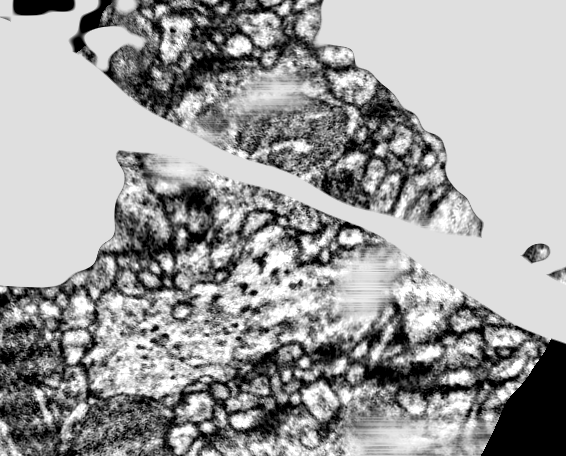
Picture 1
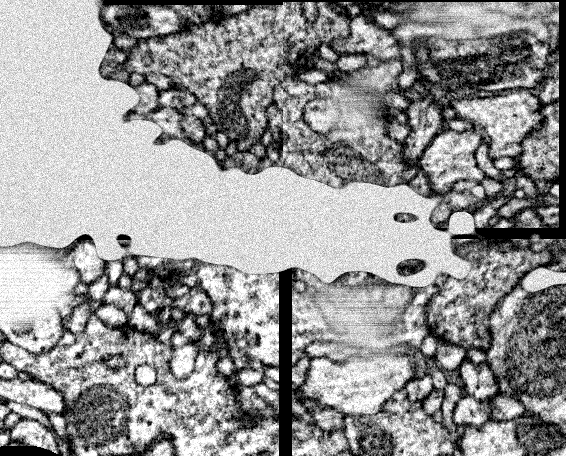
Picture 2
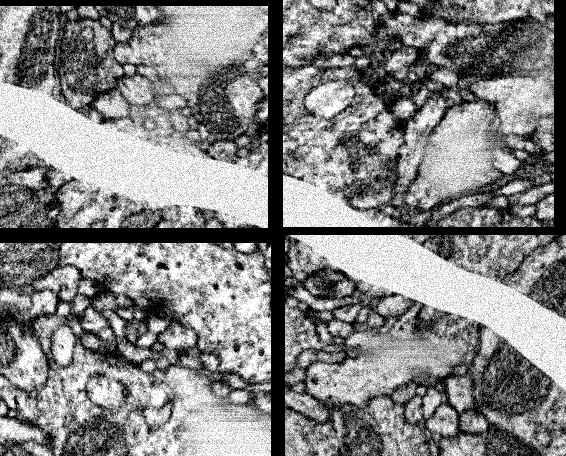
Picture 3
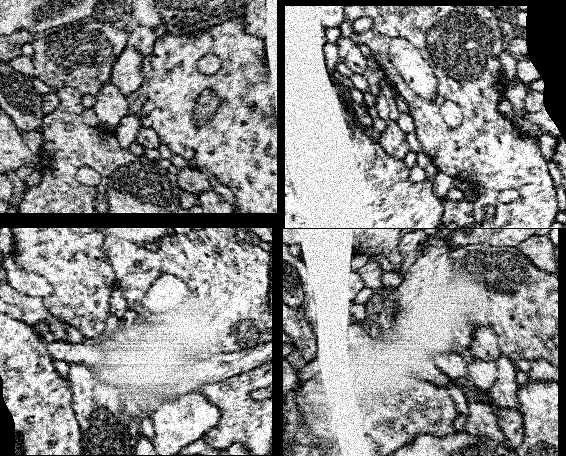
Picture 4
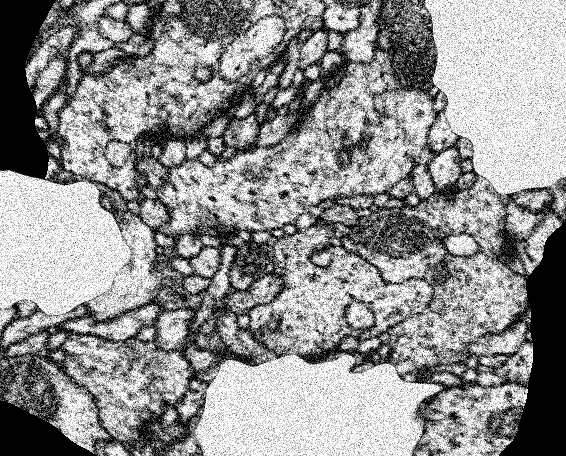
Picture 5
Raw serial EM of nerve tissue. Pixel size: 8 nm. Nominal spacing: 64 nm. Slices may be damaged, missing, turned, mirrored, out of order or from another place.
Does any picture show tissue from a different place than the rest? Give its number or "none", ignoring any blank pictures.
none

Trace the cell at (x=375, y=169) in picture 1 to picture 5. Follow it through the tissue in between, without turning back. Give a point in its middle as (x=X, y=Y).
(x=205, y=265)

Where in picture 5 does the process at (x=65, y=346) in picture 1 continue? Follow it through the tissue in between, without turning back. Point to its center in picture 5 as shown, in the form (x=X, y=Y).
(x=444, y=132)

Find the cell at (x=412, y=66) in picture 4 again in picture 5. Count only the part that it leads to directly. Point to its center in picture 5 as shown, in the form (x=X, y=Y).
(x=247, y=50)

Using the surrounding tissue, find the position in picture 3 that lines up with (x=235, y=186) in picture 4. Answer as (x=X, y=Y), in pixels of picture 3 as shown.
(x=222, y=259)

